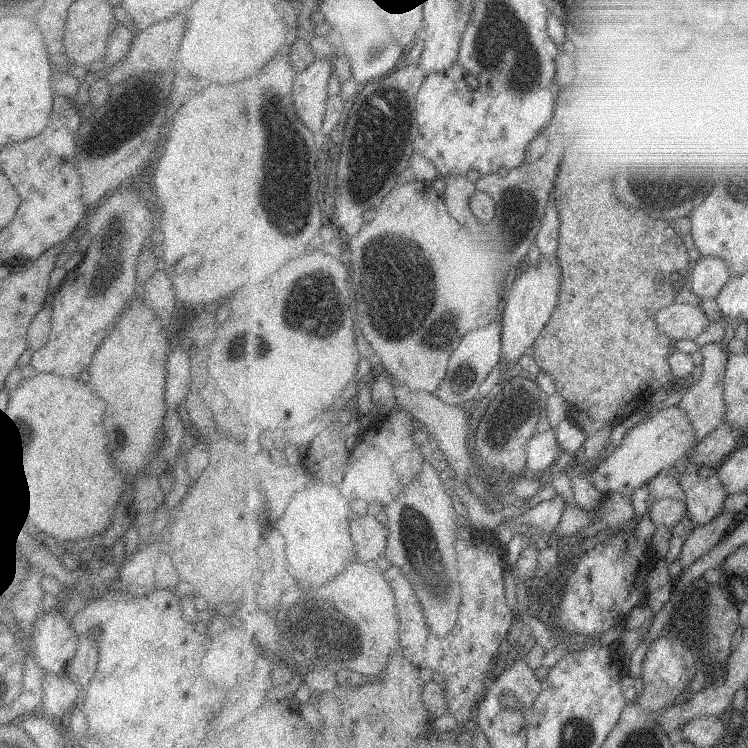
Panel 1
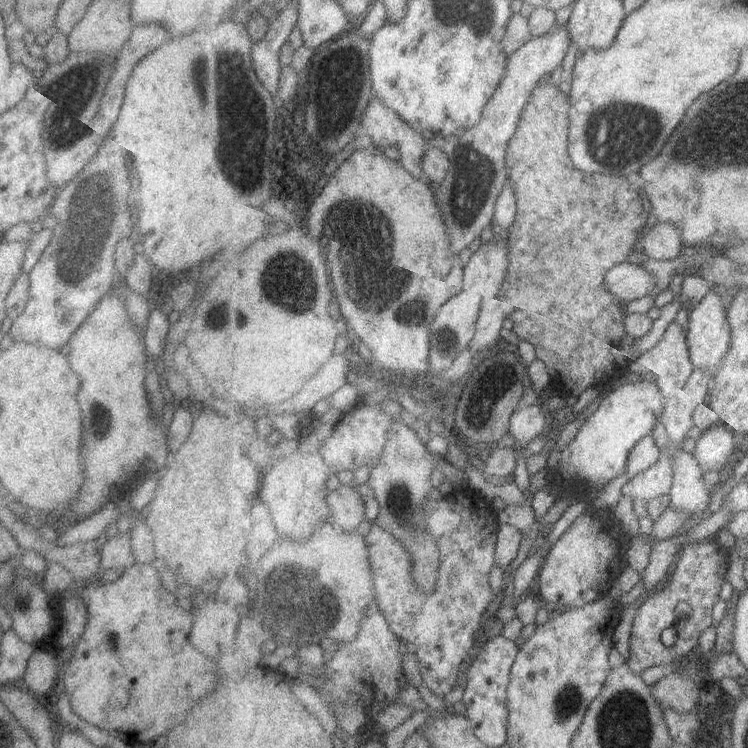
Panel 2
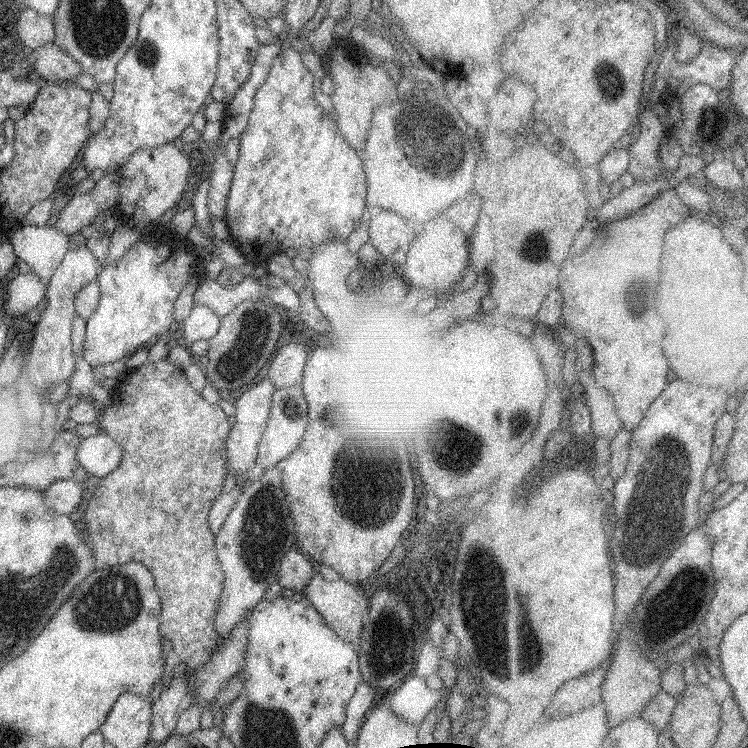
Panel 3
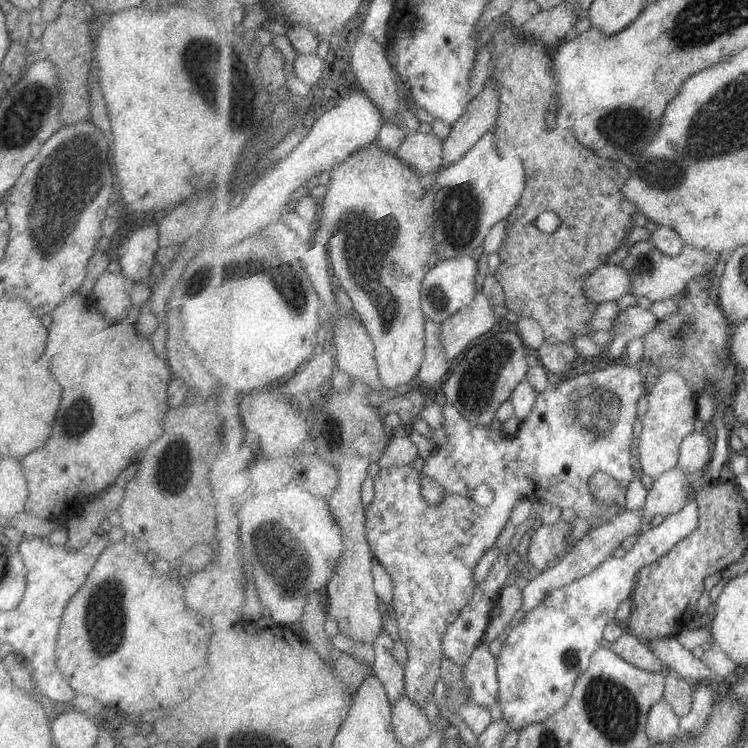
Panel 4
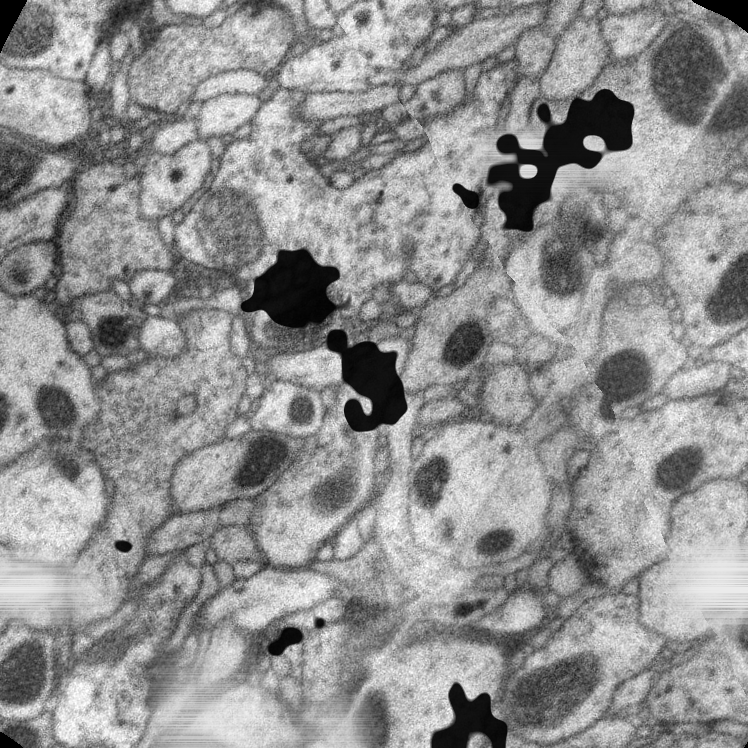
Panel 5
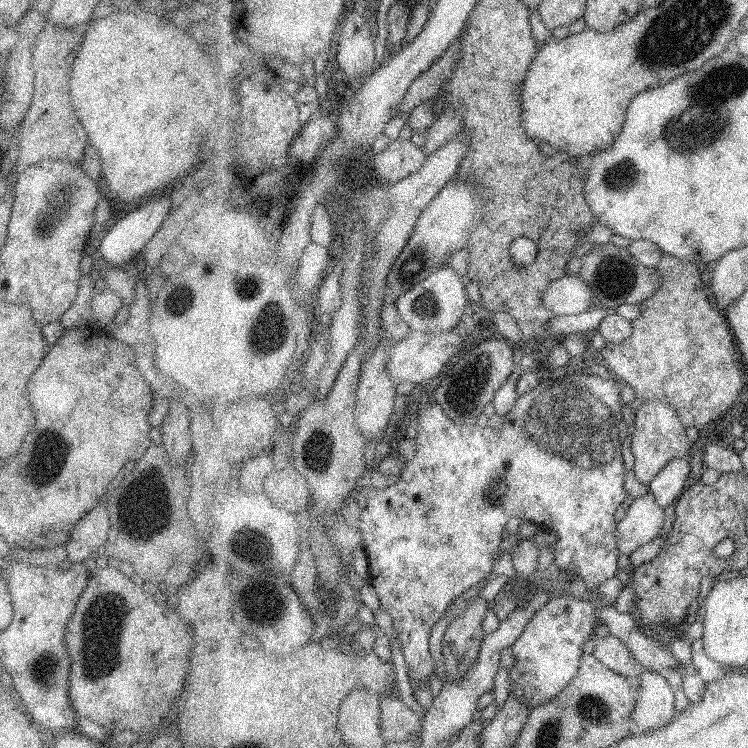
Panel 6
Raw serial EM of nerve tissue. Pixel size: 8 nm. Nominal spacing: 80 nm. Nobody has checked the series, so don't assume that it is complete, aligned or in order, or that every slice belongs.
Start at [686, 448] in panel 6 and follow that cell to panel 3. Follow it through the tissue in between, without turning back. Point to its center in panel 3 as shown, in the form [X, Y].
[50, 361]

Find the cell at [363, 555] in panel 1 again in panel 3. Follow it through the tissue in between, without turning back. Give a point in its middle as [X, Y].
[387, 232]

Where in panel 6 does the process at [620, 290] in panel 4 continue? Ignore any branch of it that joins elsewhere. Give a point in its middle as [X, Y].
[569, 296]

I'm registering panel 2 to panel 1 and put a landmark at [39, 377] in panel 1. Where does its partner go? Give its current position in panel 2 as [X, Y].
[21, 353]

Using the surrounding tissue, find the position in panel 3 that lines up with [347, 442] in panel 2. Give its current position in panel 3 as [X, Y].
[384, 294]

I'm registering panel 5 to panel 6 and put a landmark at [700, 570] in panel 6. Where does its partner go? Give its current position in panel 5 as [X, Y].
[207, 42]

